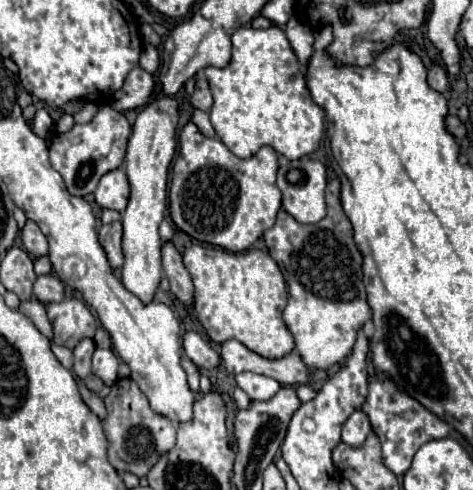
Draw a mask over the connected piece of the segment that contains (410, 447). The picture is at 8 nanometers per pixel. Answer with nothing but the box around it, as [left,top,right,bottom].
[362,374,450,474]

